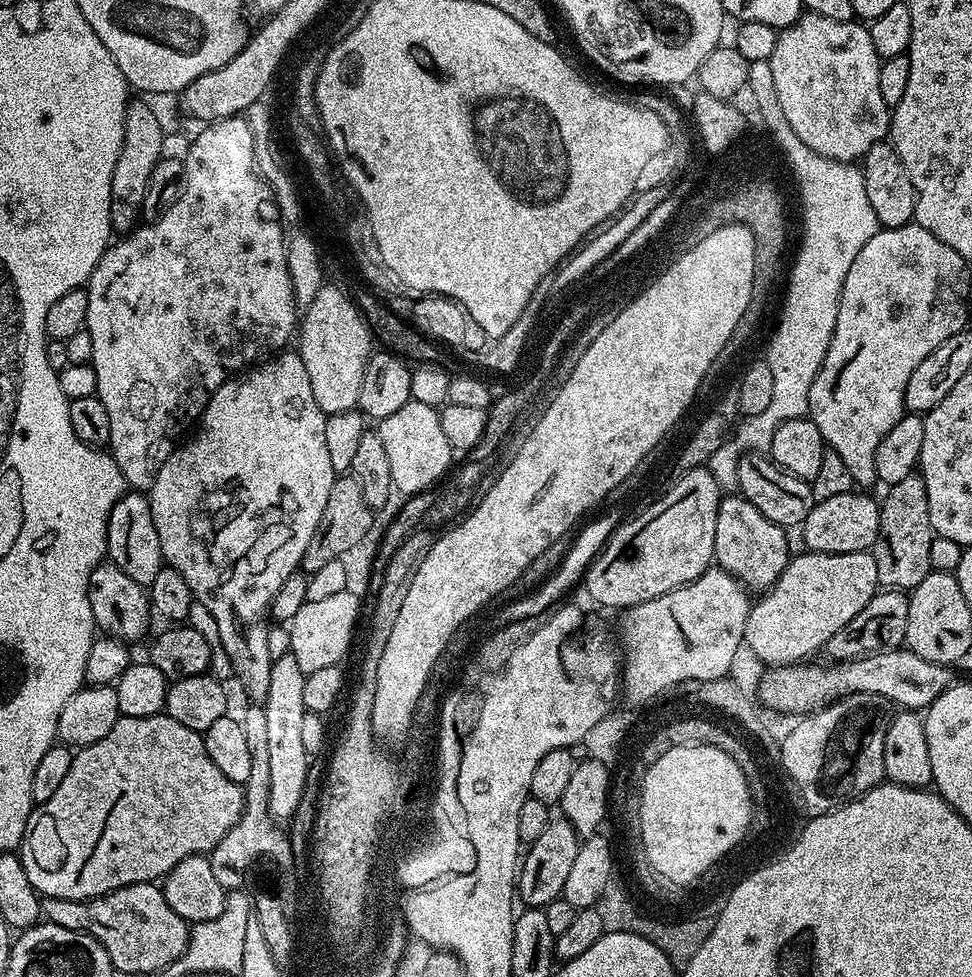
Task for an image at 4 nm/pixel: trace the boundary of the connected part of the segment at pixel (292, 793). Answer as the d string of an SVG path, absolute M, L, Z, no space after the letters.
M291 654L277 655L270 670L270 687L266 690L263 710L268 727L268 753L270 753L270 798L268 809L273 821L291 821L294 810L298 810L298 802L302 798L302 790L310 779L308 764L310 758L306 754L306 746L302 746L302 718L308 708L302 700L306 686L306 673Z

